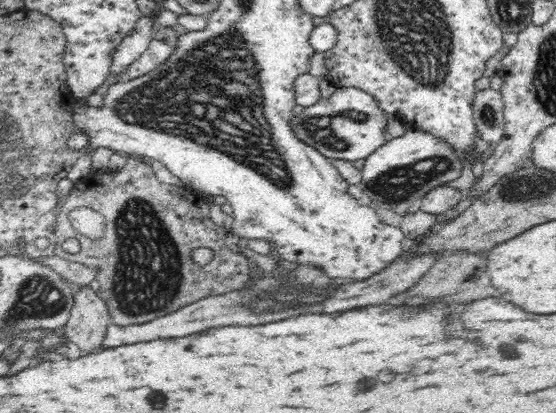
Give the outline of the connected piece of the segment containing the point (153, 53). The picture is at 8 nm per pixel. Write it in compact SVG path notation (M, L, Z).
M152 39L146 50L119 75L122 76L121 78L124 81L127 81L146 74L148 71L160 66L165 60L168 60L174 50L174 45L170 45L164 40Z

